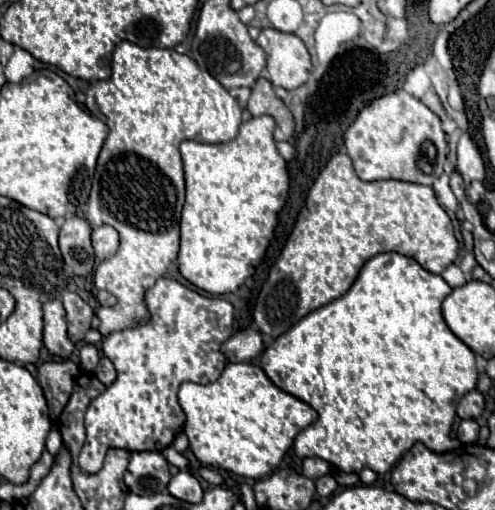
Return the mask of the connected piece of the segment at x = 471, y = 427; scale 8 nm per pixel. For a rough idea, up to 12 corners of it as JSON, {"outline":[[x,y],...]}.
{"outline":[[471,419],[461,421],[457,439],[477,443],[479,425]]}

